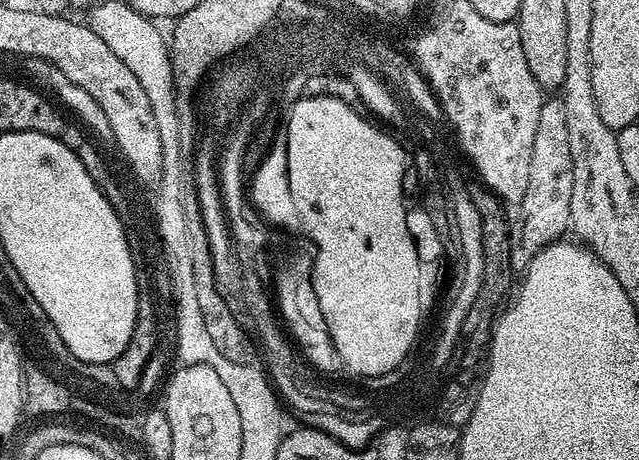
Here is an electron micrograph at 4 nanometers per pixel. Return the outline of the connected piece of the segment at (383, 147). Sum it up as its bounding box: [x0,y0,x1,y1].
[285,95,417,371]

